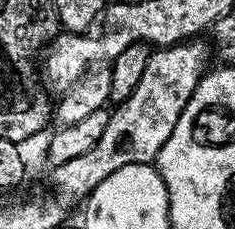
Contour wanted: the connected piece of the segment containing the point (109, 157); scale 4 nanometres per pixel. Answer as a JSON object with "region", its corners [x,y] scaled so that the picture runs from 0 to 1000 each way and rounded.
{"region":[[[860,170],[660,210],[630,258],[630,293],[613,293],[613,328],[596,328],[596,362],[579,362],[579,397],[481,463],[460,555],[443,555],[409,629],[357,659],[357,677],[289,694],[289,712],[255,712],[209,742],[226,856],[268,886],[349,886],[396,825],[477,764],[477,747],[668,707],[681,642],[715,624],[732,555],[749,555],[800,432],[817,432],[834,380],[877,332],[894,249],[902,266],[898,201],[881,183],[872,197]]]}

